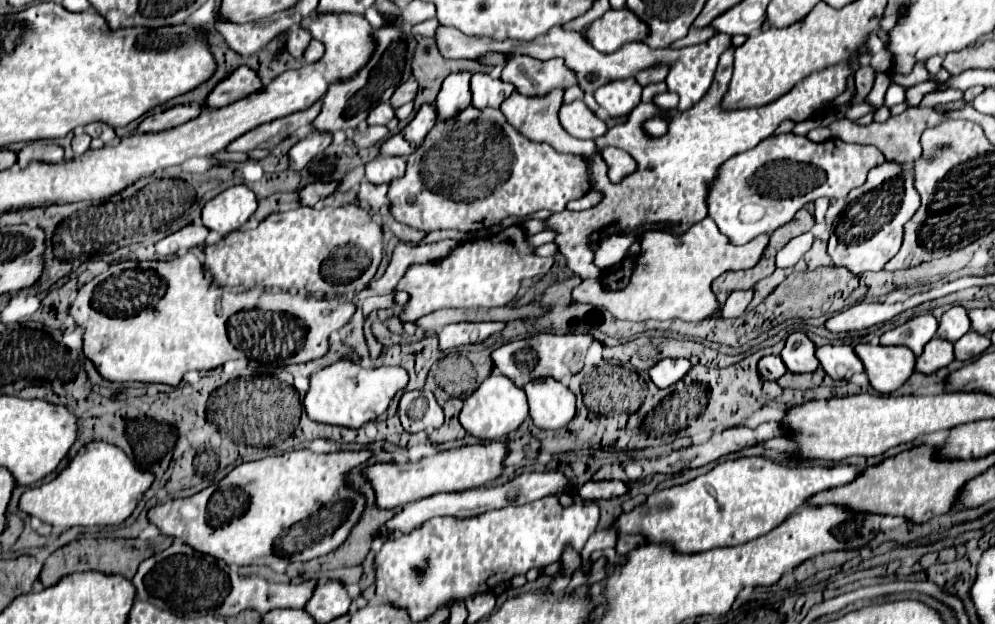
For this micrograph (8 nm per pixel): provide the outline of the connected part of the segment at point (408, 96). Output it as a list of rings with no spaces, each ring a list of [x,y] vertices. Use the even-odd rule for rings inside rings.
[[[408,78],[408,80],[406,80],[404,84],[400,84],[400,86],[396,88],[396,92],[392,94],[392,98],[390,98],[392,108],[396,110],[396,108],[400,108],[402,104],[412,102],[414,96],[416,96],[416,90],[418,90],[418,82],[416,82],[414,78]]]

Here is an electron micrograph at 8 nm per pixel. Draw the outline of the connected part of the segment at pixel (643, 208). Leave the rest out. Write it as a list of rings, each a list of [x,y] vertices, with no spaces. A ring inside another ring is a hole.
[[[734,48],[724,52],[720,56],[714,82],[710,90],[704,94],[704,98],[694,104],[694,108],[686,112],[676,112],[670,122],[670,130],[662,138],[648,138],[642,130],[642,122],[650,116],[654,116],[658,110],[652,104],[638,104],[636,110],[628,116],[628,122],[618,124],[610,128],[602,138],[596,140],[598,152],[590,158],[590,176],[592,186],[600,192],[604,192],[604,198],[598,206],[582,212],[558,212],[552,218],[548,218],[548,228],[556,230],[556,244],[560,252],[568,260],[568,268],[584,278],[600,278],[600,268],[592,262],[592,250],[590,242],[596,242],[604,236],[604,230],[610,232],[624,232],[624,234],[642,234],[638,230],[640,224],[646,222],[670,222],[674,224],[672,232],[686,230],[692,222],[700,222],[708,214],[706,196],[710,192],[710,184],[718,176],[720,164],[724,160],[752,150],[762,140],[774,134],[774,130],[784,122],[802,122],[812,116],[824,114],[824,106],[832,102],[836,96],[840,96],[846,90],[848,76],[852,74],[852,58],[848,62],[828,66],[824,70],[812,72],[808,78],[798,82],[788,94],[780,96],[778,100],[770,102],[768,106],[758,108],[744,108],[744,110],[724,110],[720,106],[728,82],[732,78],[732,60],[734,60]],[[602,146],[616,146],[626,150],[636,162],[638,172],[624,178],[620,184],[612,184],[606,176],[606,164],[600,156]]]

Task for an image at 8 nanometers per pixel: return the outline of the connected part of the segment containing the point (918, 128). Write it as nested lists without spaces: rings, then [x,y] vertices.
[[[922,106],[922,108],[908,108],[902,114],[888,118],[882,124],[872,122],[868,126],[858,126],[854,122],[846,120],[846,118],[840,118],[840,120],[834,120],[828,128],[830,128],[830,132],[832,132],[834,138],[840,138],[844,142],[854,142],[854,144],[870,144],[870,146],[876,146],[886,156],[888,162],[906,164],[906,162],[914,162],[920,156],[920,152],[922,152],[920,150],[920,134],[924,132],[924,128],[934,126],[940,120],[942,118],[936,114],[934,108]]]

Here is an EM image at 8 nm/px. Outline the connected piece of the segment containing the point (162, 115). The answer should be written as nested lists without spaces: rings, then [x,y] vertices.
[[[178,104],[166,112],[158,112],[154,116],[148,116],[142,124],[140,130],[142,132],[160,132],[160,130],[168,130],[174,126],[180,126],[196,116],[200,116],[200,112],[204,110],[204,104]]]

